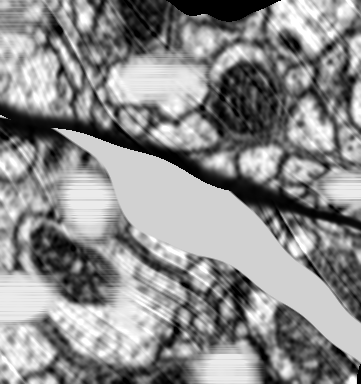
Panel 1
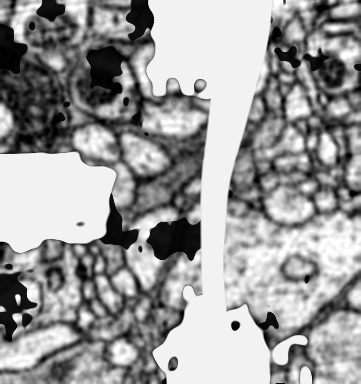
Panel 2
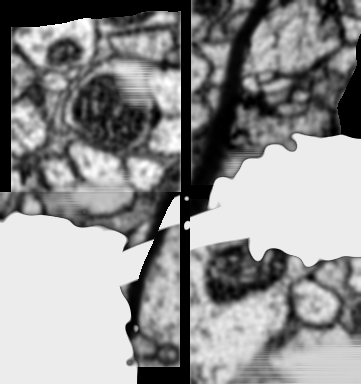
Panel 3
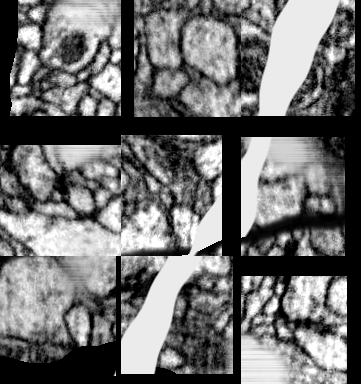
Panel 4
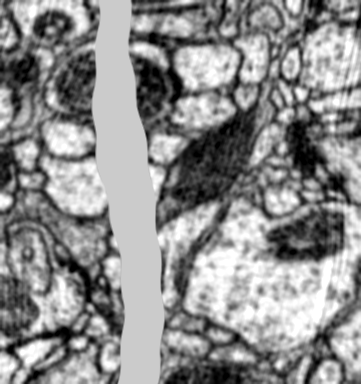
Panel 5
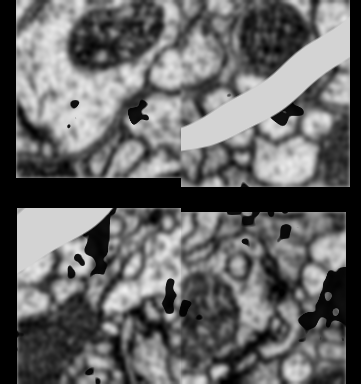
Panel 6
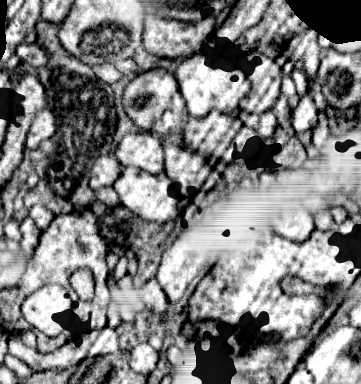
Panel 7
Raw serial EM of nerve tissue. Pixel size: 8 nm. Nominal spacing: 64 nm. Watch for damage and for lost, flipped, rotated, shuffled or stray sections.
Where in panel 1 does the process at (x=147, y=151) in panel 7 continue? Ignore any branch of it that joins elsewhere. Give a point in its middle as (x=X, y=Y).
(x=260, y=164)

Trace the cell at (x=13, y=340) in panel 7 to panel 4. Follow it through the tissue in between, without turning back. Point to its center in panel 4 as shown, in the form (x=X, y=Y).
(x=330, y=351)

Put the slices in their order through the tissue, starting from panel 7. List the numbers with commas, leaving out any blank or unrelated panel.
7, 2, 4, 5, 3, 6, 1

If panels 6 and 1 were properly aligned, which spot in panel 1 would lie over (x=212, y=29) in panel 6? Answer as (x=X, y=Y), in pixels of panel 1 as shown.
(x=300, y=107)

